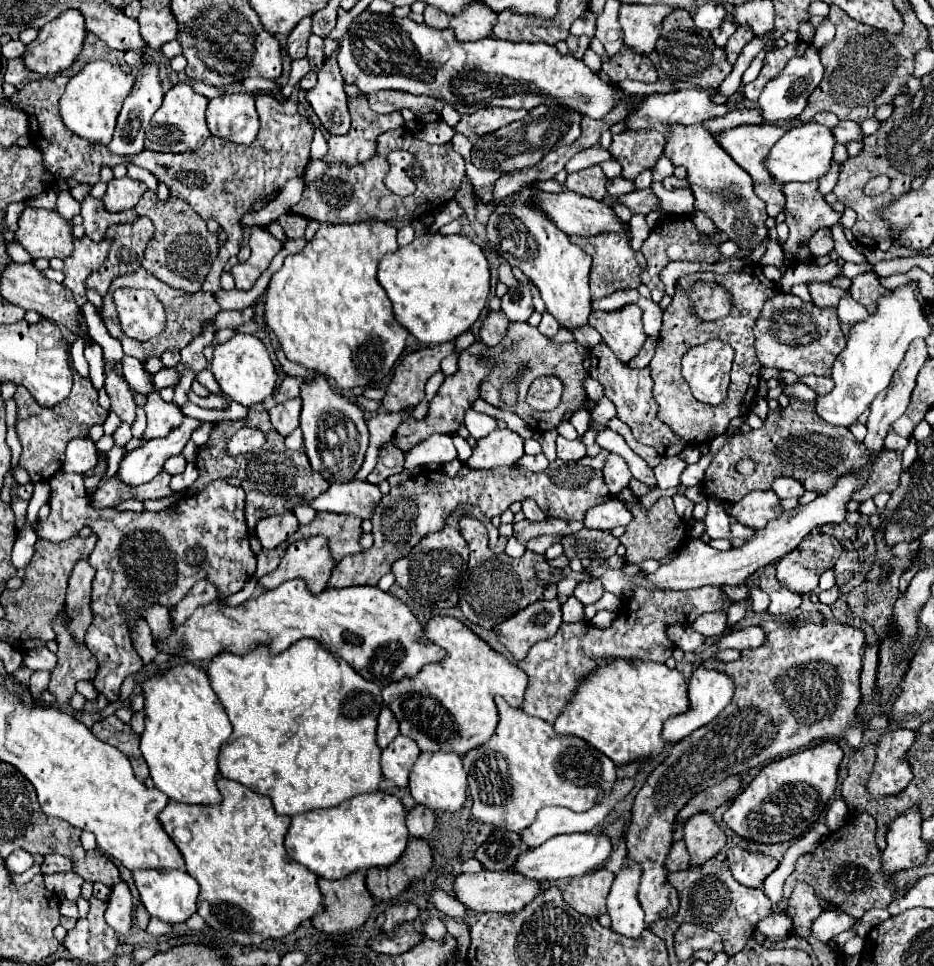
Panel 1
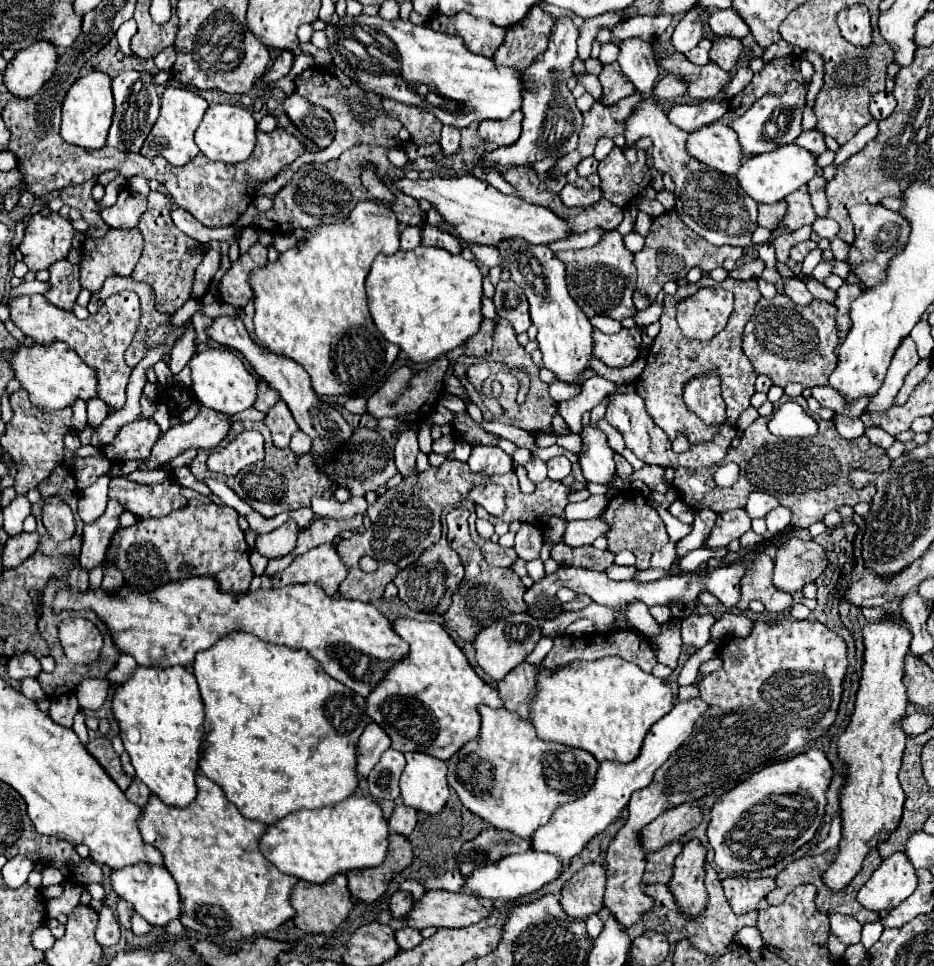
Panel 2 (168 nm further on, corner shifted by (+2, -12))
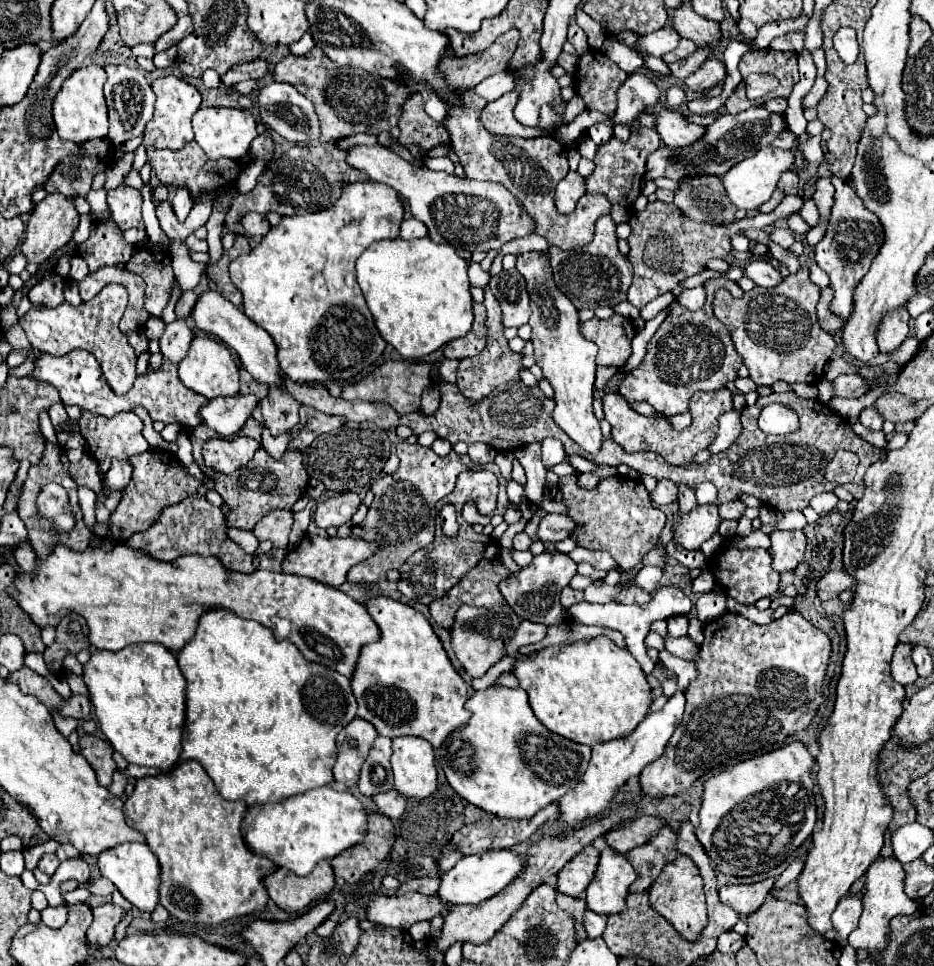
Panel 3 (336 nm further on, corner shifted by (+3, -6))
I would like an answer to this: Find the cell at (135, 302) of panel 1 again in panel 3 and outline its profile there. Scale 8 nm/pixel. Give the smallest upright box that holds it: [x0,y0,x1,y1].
[20,285,136,395]

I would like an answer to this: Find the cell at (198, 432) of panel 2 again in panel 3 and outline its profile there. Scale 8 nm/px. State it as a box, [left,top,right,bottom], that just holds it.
[200,393,258,437]

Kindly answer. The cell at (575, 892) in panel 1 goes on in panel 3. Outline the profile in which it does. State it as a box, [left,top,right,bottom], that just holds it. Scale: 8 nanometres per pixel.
[556,845,600,897]

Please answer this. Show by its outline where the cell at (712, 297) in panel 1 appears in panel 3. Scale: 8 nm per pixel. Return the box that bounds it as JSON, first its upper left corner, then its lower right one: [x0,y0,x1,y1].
[714,265,836,385]

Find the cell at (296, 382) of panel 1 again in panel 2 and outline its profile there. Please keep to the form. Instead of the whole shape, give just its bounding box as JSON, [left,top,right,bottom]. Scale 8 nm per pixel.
[253,379,279,413]

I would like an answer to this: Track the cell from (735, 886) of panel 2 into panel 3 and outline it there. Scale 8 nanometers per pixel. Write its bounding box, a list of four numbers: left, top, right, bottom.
[720,877,776,915]

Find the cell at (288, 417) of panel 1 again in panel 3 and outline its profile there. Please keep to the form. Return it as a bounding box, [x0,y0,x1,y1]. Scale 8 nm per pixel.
[260,387,300,437]

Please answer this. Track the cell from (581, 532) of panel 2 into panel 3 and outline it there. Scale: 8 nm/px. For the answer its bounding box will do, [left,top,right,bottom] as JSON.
[538,513,576,543]

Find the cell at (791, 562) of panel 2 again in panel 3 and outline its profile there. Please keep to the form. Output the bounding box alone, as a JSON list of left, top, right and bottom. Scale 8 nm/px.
[772,531,806,573]

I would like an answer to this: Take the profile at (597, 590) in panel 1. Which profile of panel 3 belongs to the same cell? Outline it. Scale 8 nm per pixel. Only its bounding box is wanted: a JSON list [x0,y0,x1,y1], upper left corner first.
[560,587,584,609]

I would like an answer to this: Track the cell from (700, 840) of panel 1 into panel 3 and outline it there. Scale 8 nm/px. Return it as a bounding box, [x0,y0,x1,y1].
[650,855,706,939]

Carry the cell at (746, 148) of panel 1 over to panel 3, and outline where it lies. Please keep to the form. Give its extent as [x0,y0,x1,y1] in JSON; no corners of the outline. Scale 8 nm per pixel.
[648,103,706,149]

